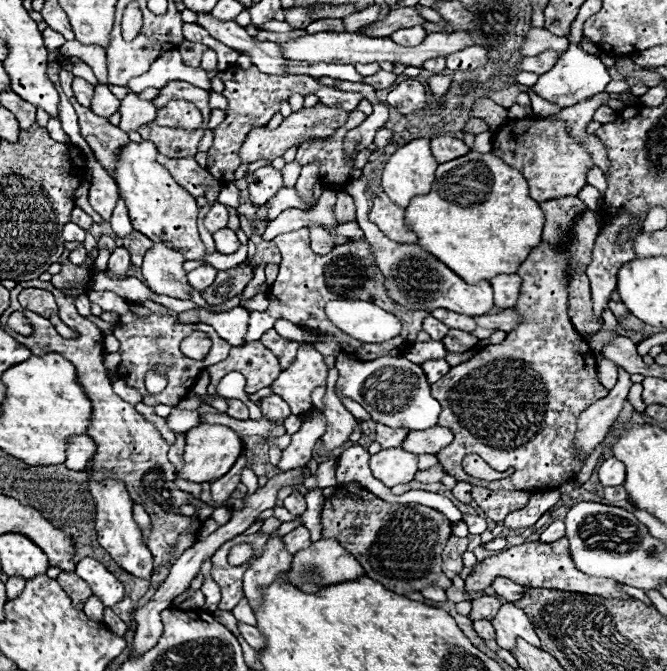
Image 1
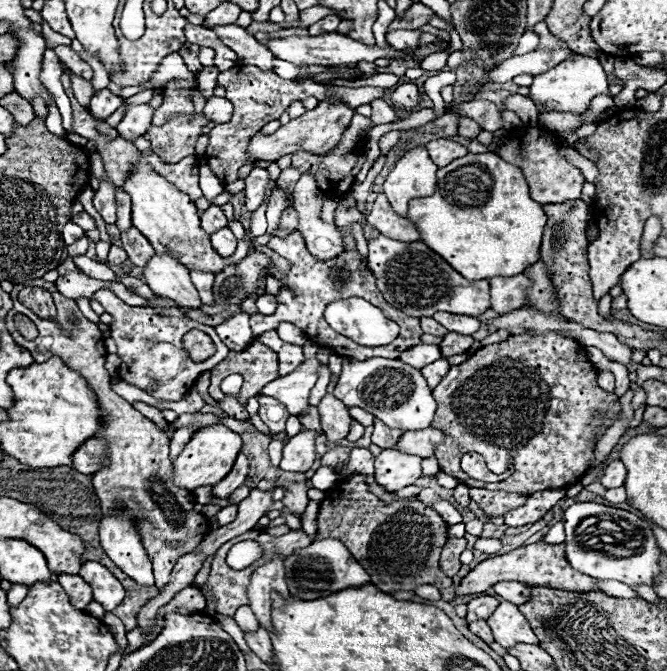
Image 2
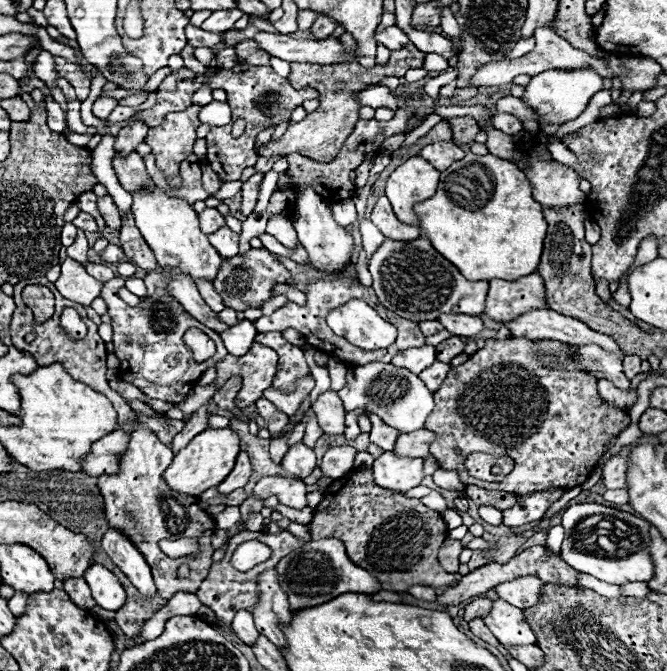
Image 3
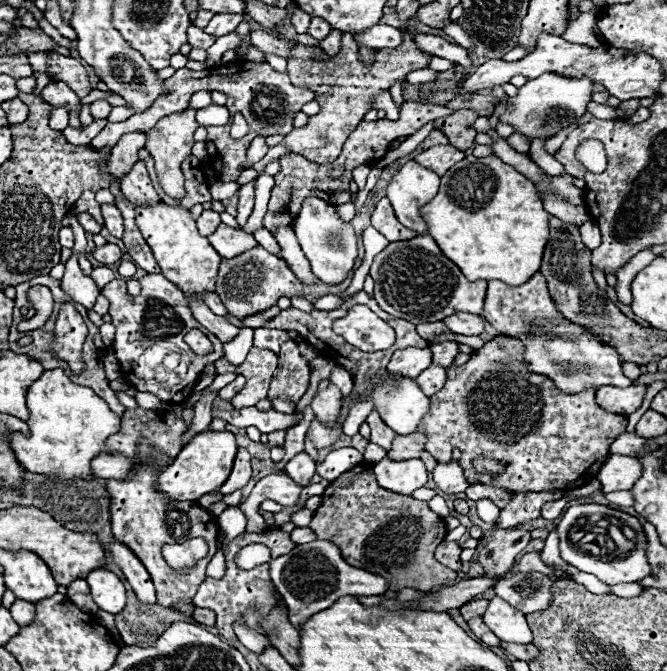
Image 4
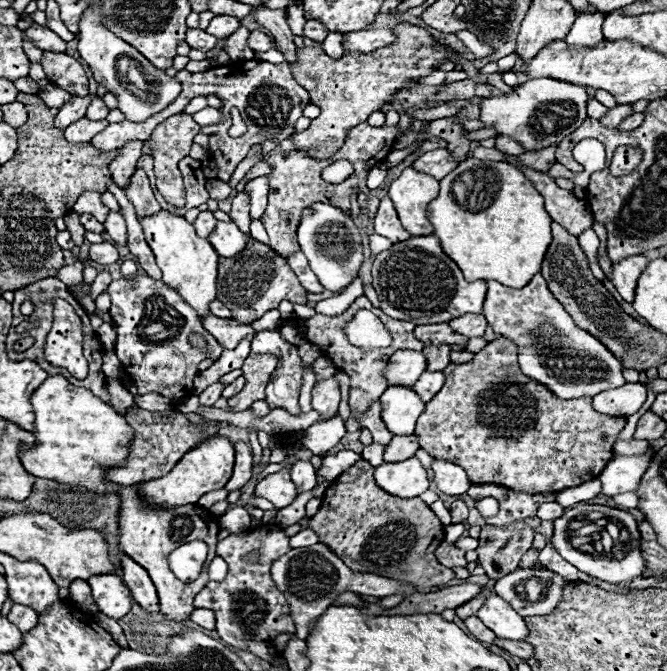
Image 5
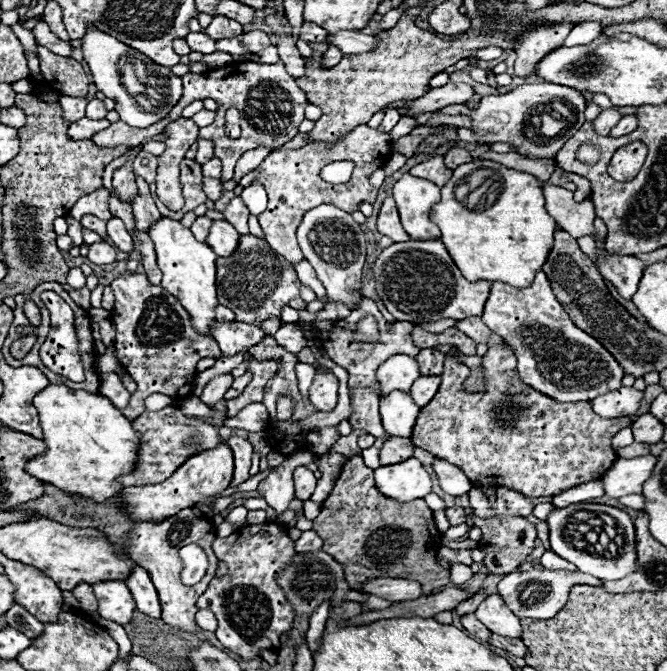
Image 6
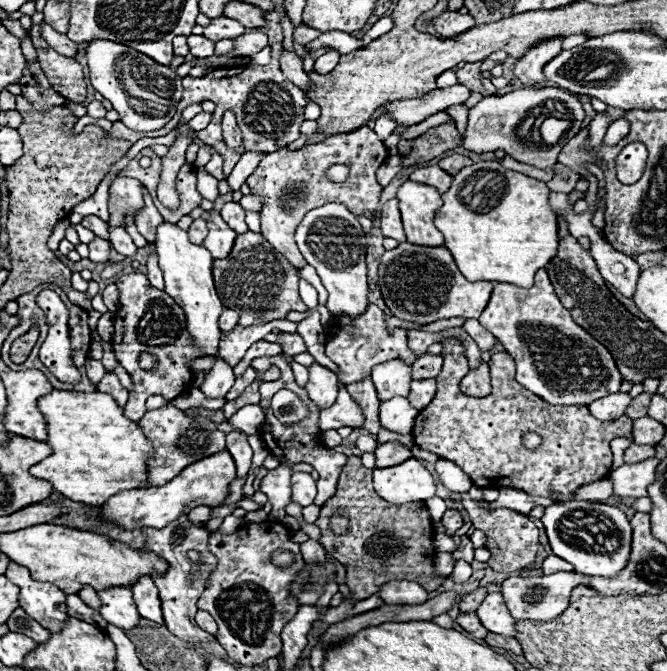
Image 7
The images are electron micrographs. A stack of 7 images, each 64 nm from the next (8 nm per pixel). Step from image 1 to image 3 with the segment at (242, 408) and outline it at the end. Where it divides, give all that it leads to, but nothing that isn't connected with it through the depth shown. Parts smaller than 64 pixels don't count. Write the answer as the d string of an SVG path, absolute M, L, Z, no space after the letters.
M234 376L234 378L230 378L230 380L214 394L212 400L214 400L220 408L230 410L232 414L240 414L240 410L238 410L236 404L234 404L234 398L236 398L236 394L238 394L240 388L242 388L242 378Z

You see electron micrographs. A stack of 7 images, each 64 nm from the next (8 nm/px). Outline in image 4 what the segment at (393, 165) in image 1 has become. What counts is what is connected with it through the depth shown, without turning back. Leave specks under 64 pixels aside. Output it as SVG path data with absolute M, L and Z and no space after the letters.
M410 160L406 166L398 170L398 174L388 184L386 192L398 220L406 228L418 234L426 232L426 222L420 216L420 208L436 196L438 186L440 178L432 170L414 164L414 160Z

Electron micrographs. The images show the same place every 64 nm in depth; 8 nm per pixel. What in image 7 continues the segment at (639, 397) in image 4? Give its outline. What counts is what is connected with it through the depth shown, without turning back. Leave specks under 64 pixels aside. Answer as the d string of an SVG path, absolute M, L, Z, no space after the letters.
M616 392L616 394L608 394L606 398L594 400L588 408L590 408L592 416L598 420L616 420L618 416L624 416L624 410L628 408L630 400L632 398L628 394Z

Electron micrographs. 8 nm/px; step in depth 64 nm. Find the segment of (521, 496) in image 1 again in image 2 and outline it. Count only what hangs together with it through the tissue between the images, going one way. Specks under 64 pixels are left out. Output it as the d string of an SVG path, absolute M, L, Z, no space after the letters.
M470 488L470 498L490 516L504 516L508 510L518 508L526 502L526 496L522 494L484 490L484 488Z

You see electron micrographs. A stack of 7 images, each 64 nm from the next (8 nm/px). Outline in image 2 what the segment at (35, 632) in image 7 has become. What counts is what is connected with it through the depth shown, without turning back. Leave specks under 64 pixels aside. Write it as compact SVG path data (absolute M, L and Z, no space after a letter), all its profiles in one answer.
M12 584L10 592L8 592L8 606L20 604L22 598L26 598L26 592L28 592L28 588L24 588L24 586L20 586L20 584Z

